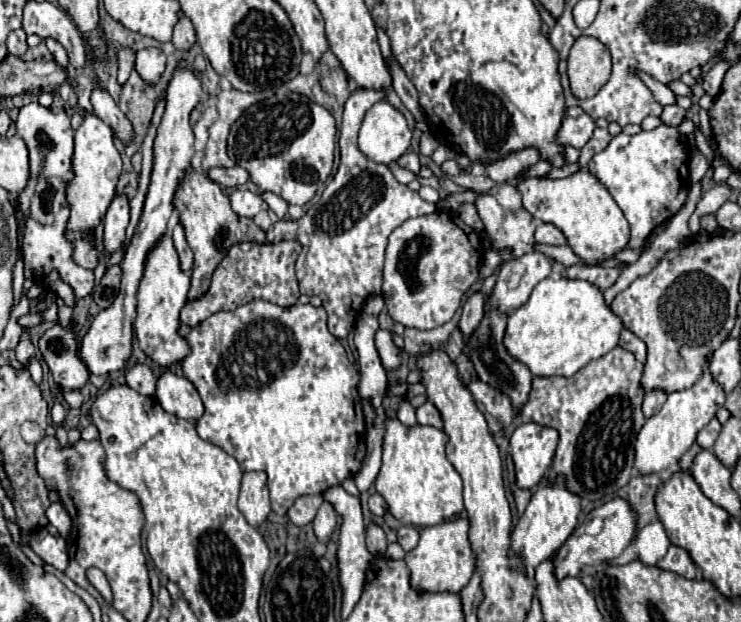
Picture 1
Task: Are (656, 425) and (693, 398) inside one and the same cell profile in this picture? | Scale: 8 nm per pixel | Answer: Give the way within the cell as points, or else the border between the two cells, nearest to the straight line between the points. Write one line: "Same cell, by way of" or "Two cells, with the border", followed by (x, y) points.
Same cell, by way of (675, 420)

